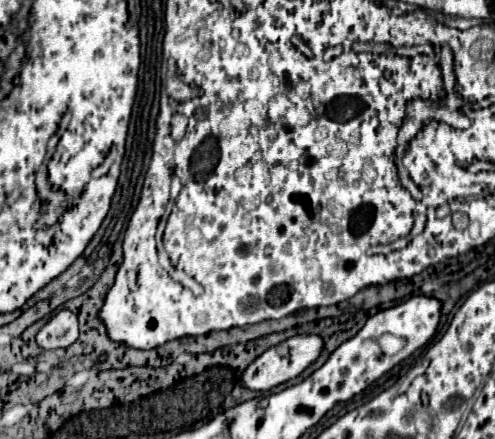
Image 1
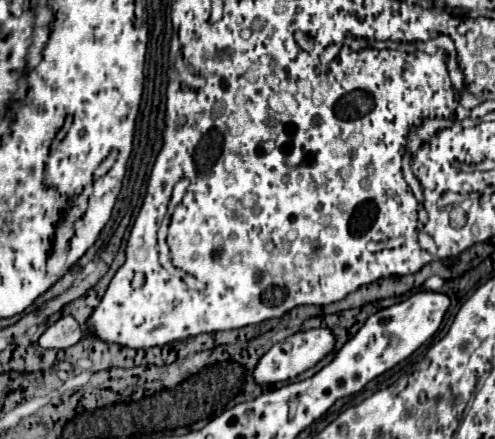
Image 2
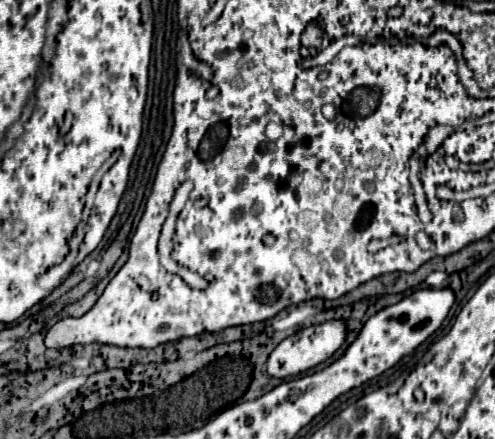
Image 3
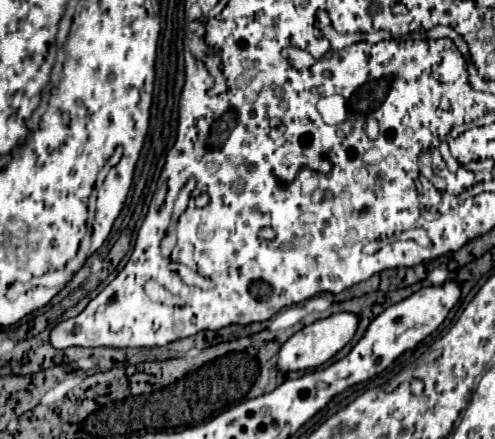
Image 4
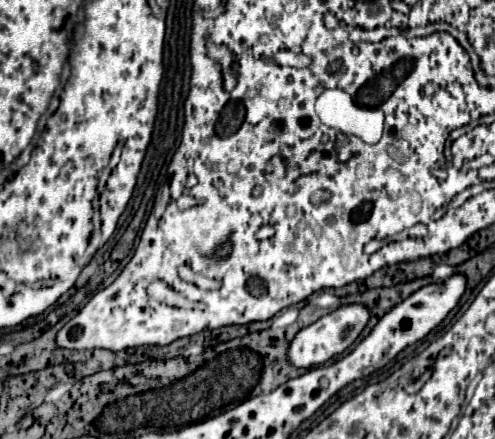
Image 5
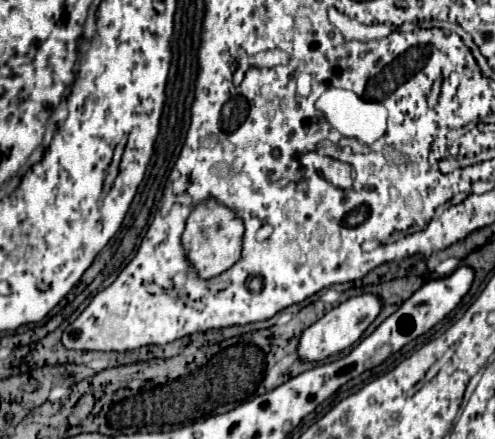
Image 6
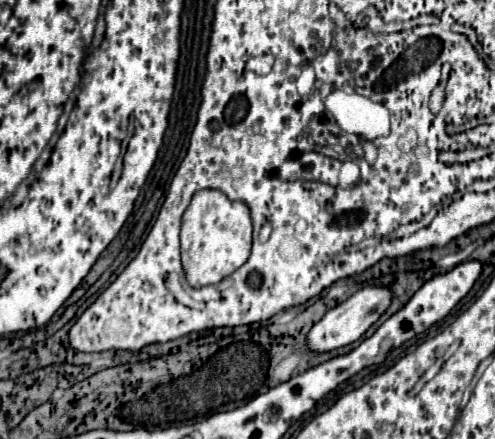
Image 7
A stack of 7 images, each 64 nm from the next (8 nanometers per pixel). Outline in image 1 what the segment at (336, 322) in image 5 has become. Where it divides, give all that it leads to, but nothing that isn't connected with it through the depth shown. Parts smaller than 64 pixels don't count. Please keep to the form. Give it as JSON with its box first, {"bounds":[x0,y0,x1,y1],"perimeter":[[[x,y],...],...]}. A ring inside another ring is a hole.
{"bounds":[240,336,322,392],"perimeter":[[[292,336],[284,342],[280,342],[278,346],[268,348],[264,354],[260,354],[240,376],[240,384],[244,384],[244,388],[248,390],[256,390],[256,392],[266,392],[278,384],[288,382],[290,378],[298,376],[304,368],[308,368],[322,352],[322,338],[320,336]]]}

